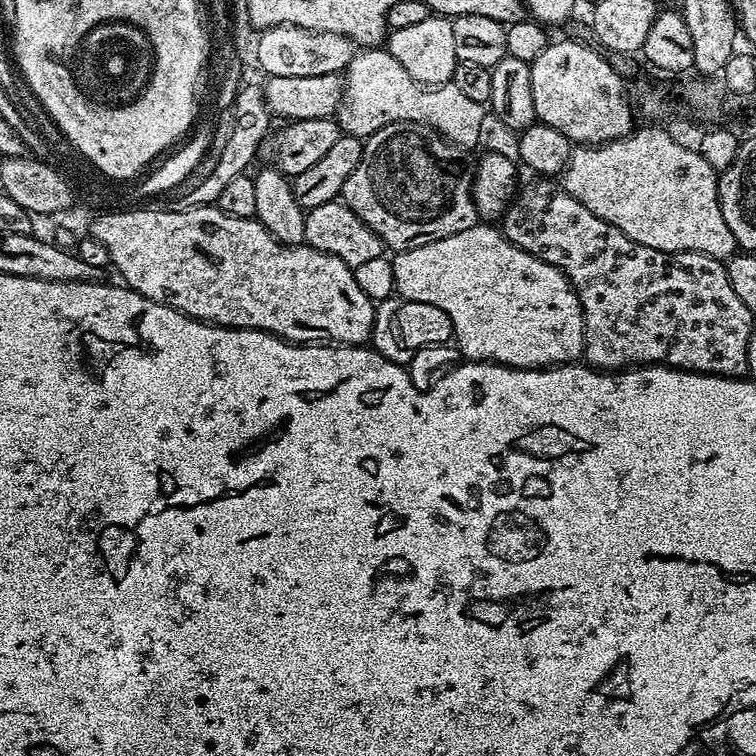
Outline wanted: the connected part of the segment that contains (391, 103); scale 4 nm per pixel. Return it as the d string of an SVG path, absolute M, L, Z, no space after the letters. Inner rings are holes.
M372 46L367 50L357 51L356 57L348 63L343 77L344 97L340 103L338 123L347 135L367 138L387 124L413 120L436 129L450 143L459 144L465 150L471 149L471 144L476 144L480 140L480 127L484 124L484 112L486 116L485 105L472 101L469 96L462 94L462 90L458 90L458 86L450 82L435 86L418 83L414 78L410 78L410 74L406 74L402 62L398 62L398 58L394 58L391 51L383 47Z

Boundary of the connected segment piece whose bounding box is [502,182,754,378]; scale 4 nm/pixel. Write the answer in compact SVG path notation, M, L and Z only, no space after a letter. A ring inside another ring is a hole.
M540 182L537 188L528 188L519 193L509 203L508 211L502 217L502 231L511 244L526 250L526 254L536 256L539 260L544 260L550 266L554 266L558 271L564 273L565 278L572 284L572 289L576 292L578 302L582 306L584 315L584 355L583 359L591 367L597 370L627 370L637 366L663 366L665 368L680 368L683 372L702 372L705 376L731 376L740 378L748 371L748 343L754 338L752 332L752 320L754 314L734 294L730 287L727 267L721 261L713 257L704 256L696 252L663 252L658 249L650 249L648 246L639 245L632 241L622 232L622 230L611 225L610 222L603 221L596 217L578 200L563 187L554 185L552 182Z

